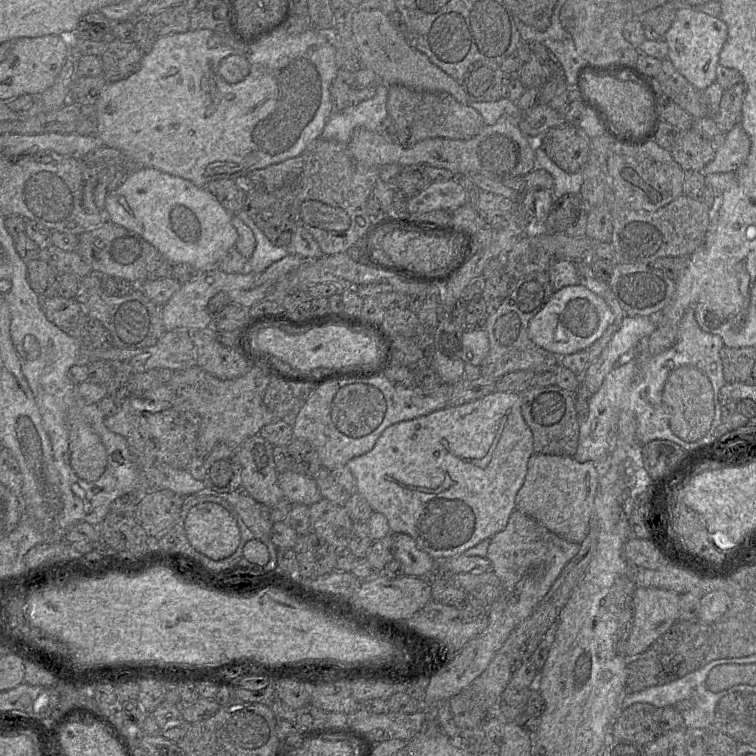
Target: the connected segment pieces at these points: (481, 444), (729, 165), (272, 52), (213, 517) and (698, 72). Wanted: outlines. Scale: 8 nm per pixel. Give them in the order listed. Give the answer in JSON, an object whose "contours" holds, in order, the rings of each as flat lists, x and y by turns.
{"contours":[[[494,391,477,400,458,406,446,406,430,414,387,427,369,452,352,458,346,466,355,478,356,493,369,503,373,512,379,512,386,517,391,533,407,534,421,550,439,561,461,555,467,549,485,539,491,539,505,529,511,513,515,510,515,498,524,483,528,460,533,453,533,434,521,413,520,393]],[[740,122,725,134,721,143,716,145,716,152,714,158,702,169,706,176,712,173,735,172,747,159,750,152,751,142,748,134,743,129]],[[311,27,302,34,291,35,283,28,275,31,252,46,244,46,228,33,216,33,210,29,191,30,158,37,149,53,143,55,137,72,126,79,108,83,96,101,98,119,97,136,105,146,125,154,138,167,152,167,168,174,191,181,198,187,216,179,235,179,248,173,300,156,307,147,321,137,329,117,334,112,330,88,339,71,338,52,331,40,331,33]],[[215,502,194,505,185,518,184,527,192,548,213,561,230,557,240,544,236,518]],[[678,5,674,20,663,39,668,44,667,58,688,82,704,91,716,81,719,54,727,39,727,25,719,17,705,14,690,5]]]}

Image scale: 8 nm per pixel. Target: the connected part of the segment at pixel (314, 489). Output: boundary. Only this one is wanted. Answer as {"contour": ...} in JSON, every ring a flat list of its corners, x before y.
{"contour":[[285,471,278,474,278,484,283,497,291,504,311,506,323,499,314,477]]}

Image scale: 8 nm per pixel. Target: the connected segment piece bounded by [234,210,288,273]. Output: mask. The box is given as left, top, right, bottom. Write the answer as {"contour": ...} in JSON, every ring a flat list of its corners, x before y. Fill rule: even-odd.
{"contour":[[243,210,234,215,237,215,251,229,256,241,255,250,247,259,246,271,261,273,288,255,286,247,274,245]]}

